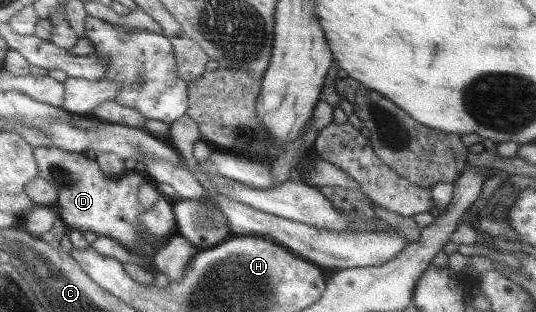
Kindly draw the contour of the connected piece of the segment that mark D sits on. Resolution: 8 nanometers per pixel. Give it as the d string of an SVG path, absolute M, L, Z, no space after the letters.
M36 146L36 161L40 165L41 176L60 188L60 219L68 227L82 231L92 231L96 235L111 237L117 244L134 252L150 240L144 231L146 208L138 201L140 185L148 177L143 172L129 172L120 177L108 177L97 159L89 159L85 153L64 151L60 147Z

